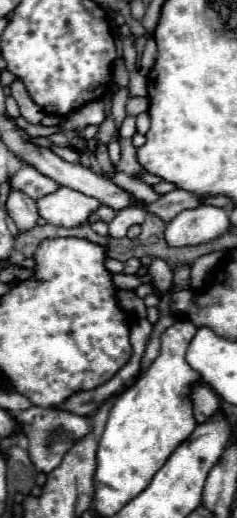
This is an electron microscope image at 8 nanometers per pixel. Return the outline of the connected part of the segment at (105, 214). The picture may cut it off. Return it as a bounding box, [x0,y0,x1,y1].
[90,205,116,223]

